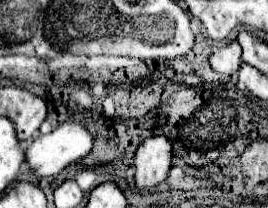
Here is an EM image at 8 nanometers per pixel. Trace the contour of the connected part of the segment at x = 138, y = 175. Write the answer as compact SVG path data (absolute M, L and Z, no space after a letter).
M165 135L147 137L135 151L135 185L147 191L165 181L171 169L173 143Z

